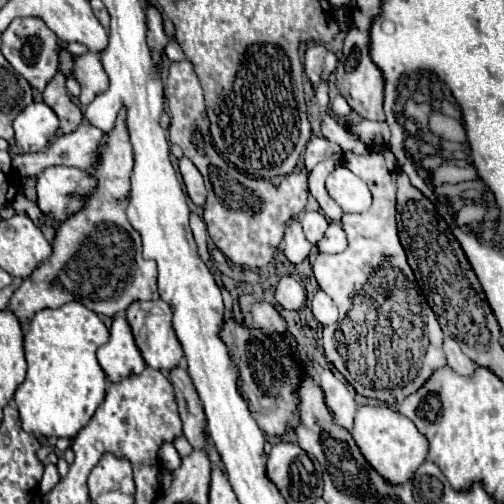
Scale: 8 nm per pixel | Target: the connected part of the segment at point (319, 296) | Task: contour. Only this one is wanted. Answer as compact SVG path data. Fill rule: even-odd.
M317 290L315 298L313 298L313 302L311 302L311 308L313 308L315 318L317 318L321 324L335 324L335 320L337 320L335 302L333 302L323 290Z

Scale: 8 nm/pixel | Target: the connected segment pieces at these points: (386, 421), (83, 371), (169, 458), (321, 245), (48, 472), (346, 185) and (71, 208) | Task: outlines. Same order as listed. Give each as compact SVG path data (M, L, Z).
M359 406L351 434L355 436L355 442L359 444L359 450L363 452L367 462L385 480L391 480L391 484L407 482L415 474L419 464L427 460L427 438L417 430L417 426L407 416L395 412L389 406Z
M67 302L61 308L45 308L35 314L29 330L25 330L25 358L27 378L15 392L15 404L19 408L21 424L25 432L43 434L45 438L73 438L81 428L87 426L97 406L103 402L107 390L107 374L97 362L97 348L109 340L109 330L103 320L79 302Z
M163 444L163 446L161 446L161 450L159 450L159 460L161 460L161 464L163 464L167 470L175 470L175 468L179 468L179 464L181 464L181 458L179 458L179 454L177 454L177 450L175 450L173 444Z
M331 222L327 232L323 234L323 238L315 244L319 254L339 254L343 252L343 248L347 248L347 238L343 228L337 222Z
M47 464L45 466L45 474L41 478L41 484L39 484L39 490L41 494L49 494L51 488L59 482L59 472L57 472L57 466L55 464Z
M337 166L327 176L327 192L343 212L365 212L371 206L371 192L367 184L343 166Z
M67 166L47 168L37 176L37 204L51 222L61 222L71 214L79 212L83 208L83 198L87 198L95 188L97 188L97 180L89 176L85 170L67 168Z

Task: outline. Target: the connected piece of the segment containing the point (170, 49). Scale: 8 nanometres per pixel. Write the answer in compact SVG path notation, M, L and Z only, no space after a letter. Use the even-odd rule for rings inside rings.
M169 38L167 46L165 46L165 54L167 54L167 58L169 58L171 62L175 62L175 60L183 60L183 58L185 58L185 56L183 56L183 50L179 48L179 44L177 44L175 38Z

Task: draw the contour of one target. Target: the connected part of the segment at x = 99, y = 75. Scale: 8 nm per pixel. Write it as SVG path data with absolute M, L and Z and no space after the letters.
M61 50L59 62L61 62L59 66L61 66L63 74L73 72L77 82L81 84L79 102L83 106L87 106L97 94L107 90L109 78L107 78L107 74L99 62L99 56L95 56L93 52L87 52L83 56L71 56L67 50Z

